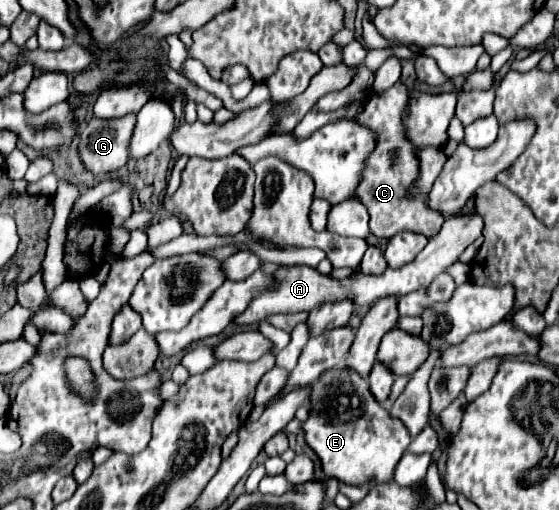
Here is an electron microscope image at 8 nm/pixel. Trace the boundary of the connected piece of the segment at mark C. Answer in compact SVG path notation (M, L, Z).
M397 82L383 94L373 94L357 122L369 124L377 132L377 152L369 158L369 168L365 170L365 182L359 184L357 196L369 210L369 228L377 238L391 238L401 230L423 234L425 238L437 236L443 224L443 214L427 208L423 200L407 200L405 192L419 174L419 160L413 160L413 148L401 136L401 116L405 114L407 86Z

